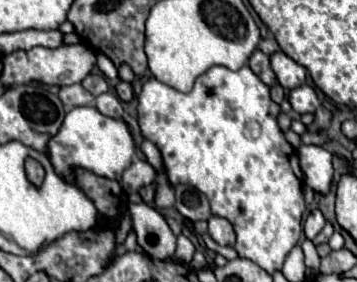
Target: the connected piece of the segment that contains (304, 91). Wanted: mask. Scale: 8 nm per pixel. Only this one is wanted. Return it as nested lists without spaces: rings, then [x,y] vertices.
[[[303,84],[303,86],[297,86],[295,90],[289,92],[289,102],[293,106],[295,112],[299,114],[305,114],[305,112],[315,112],[317,106],[319,106],[319,100],[317,100],[317,94],[311,86]]]

